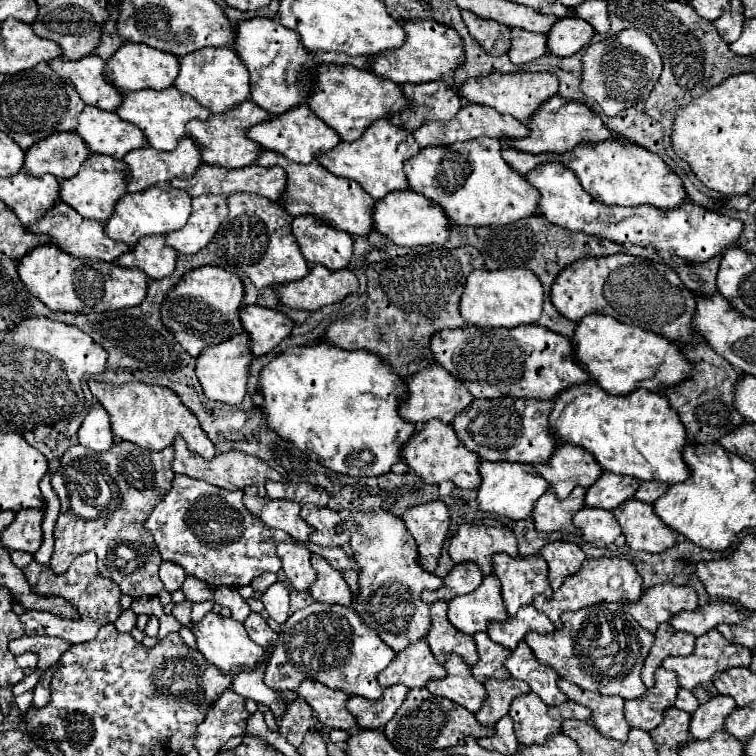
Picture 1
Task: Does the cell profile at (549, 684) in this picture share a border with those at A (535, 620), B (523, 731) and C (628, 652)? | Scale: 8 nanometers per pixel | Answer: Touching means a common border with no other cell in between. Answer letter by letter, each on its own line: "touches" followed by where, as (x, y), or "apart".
A: touches (517, 643)
B: touches (545, 702)
C: touches (540, 660)

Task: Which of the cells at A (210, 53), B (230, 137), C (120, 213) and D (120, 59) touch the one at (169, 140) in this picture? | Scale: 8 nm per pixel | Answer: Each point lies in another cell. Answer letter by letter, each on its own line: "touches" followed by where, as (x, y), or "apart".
A: touches (193, 98)
B: touches (195, 119)
C: apart
D: touches (148, 89)

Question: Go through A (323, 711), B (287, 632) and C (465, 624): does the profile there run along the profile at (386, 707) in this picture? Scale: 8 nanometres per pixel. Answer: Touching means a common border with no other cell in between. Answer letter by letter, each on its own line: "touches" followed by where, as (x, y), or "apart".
A: touches (350, 712)
B: touches (368, 698)
C: apart

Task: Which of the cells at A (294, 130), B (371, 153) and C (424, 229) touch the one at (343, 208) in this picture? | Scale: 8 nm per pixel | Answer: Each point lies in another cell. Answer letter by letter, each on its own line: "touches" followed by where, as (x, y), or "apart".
A: touches (288, 158)
B: touches (346, 178)
C: touches (372, 215)

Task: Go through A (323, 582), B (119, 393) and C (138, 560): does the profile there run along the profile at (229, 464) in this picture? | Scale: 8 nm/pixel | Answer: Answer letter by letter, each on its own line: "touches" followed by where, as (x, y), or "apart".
A: apart
B: touches (192, 450)
C: touches (171, 460)

